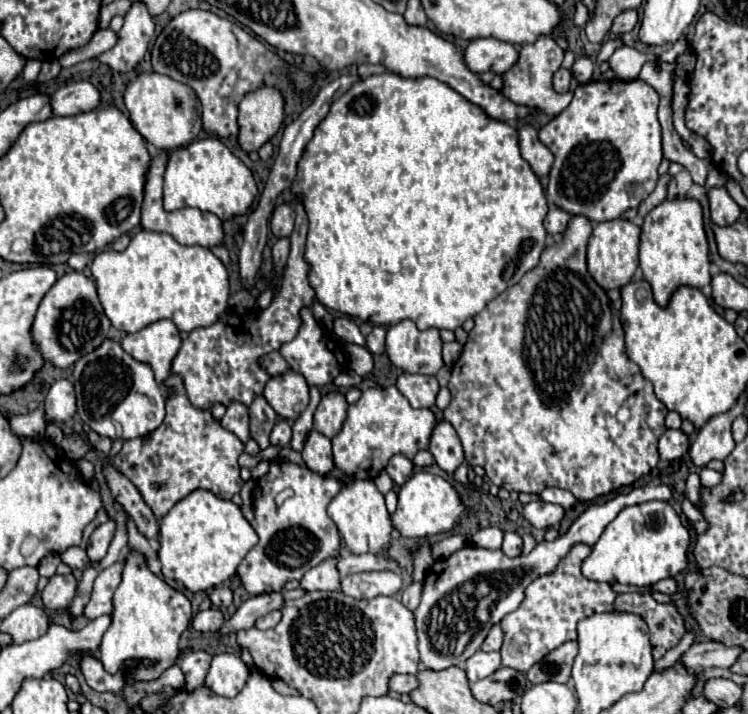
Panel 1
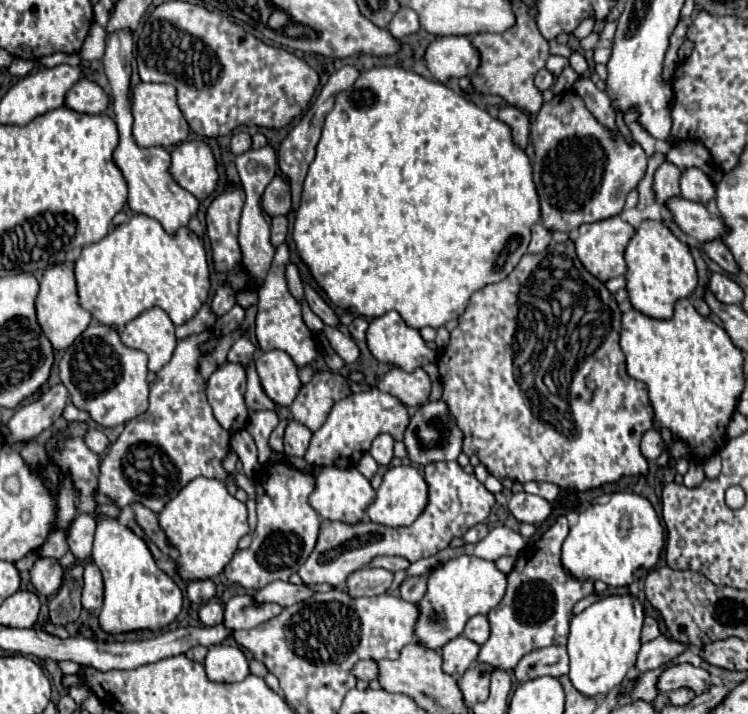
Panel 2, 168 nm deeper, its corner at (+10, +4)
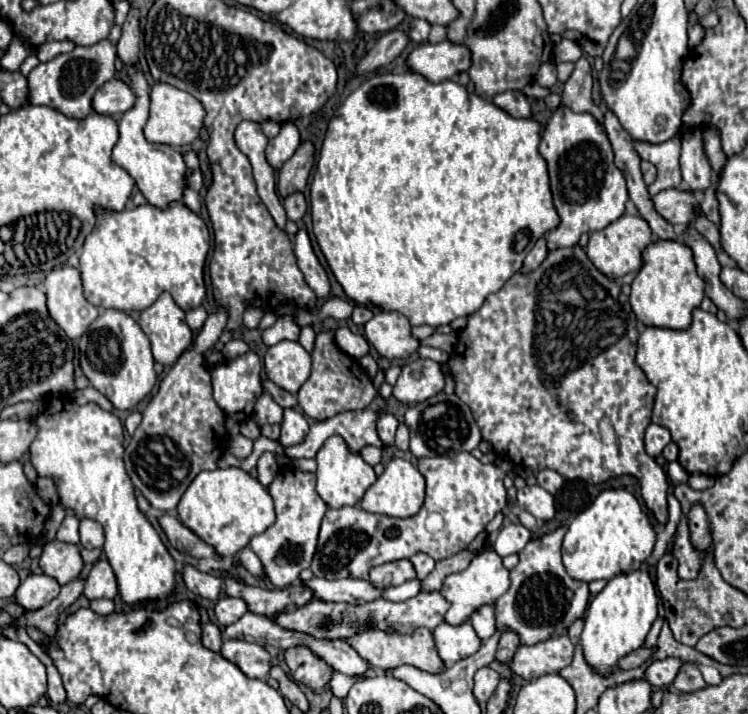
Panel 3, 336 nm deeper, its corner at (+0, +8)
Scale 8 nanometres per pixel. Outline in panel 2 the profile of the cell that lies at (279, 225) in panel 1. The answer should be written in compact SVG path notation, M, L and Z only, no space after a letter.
M276 176L262 194L262 210L270 216L286 216L290 212L290 186L282 176Z

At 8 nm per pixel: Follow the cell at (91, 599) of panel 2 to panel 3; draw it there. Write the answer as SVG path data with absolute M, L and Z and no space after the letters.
M102 556L90 570L88 578L86 578L86 588L84 588L84 596L88 600L94 598L108 598L114 600L114 596L118 594L118 586L116 586L116 576L114 570L110 566L110 562L106 560L106 556Z

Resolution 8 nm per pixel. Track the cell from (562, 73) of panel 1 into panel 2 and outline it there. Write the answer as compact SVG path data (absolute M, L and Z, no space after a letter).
M542 68L542 72L538 72L538 76L536 76L536 88L538 90L548 90L552 84L554 84L554 76L552 76L552 72L548 72L546 68Z

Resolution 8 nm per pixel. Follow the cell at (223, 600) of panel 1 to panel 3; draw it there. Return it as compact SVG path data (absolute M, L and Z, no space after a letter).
M190 564L182 566L182 578L184 578L184 584L190 592L194 592L206 600L216 600L222 590L222 582L218 576L204 574Z

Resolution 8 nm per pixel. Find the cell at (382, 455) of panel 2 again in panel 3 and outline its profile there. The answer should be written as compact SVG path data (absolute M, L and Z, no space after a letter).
M382 412L376 420L376 430L378 430L378 436L380 440L386 444L386 446L392 446L394 444L394 434L396 434L396 428L398 428L398 420L388 414L388 412Z

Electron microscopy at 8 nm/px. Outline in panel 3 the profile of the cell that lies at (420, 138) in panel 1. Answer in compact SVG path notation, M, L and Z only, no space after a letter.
M412 72L380 74L364 80L342 102L336 116L330 120L316 174L310 186L312 230L322 254L328 260L330 270L344 288L346 296L362 306L374 304L380 310L400 312L410 320L412 326L450 324L458 316L470 316L472 312L476 312L488 294L498 292L506 284L506 280L522 268L522 260L532 250L532 246L546 232L560 224L560 216L552 204L546 160L538 152L538 142L540 124L534 118L512 118L492 102L486 102L476 94L468 94L466 88L462 88L454 80L432 84L424 76Z

